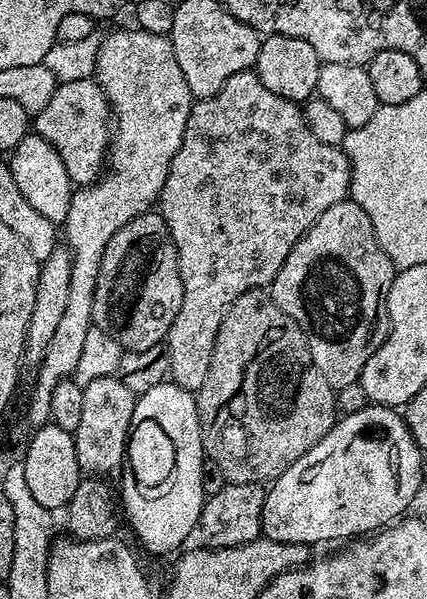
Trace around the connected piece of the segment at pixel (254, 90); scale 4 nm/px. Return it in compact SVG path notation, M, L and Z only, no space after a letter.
M255 71L234 74L234 78L230 78L230 82L222 86L222 90L218 90L218 94L193 103L190 118L186 118L186 134L182 138L182 146L178 146L178 154L174 154L170 162L170 170L166 174L166 182L162 186L158 201L158 211L170 230L170 238L178 254L178 270L182 274L182 307L179 308L178 318L174 318L166 337L170 354L168 374L171 383L193 394L199 392L202 382L206 382L210 358L214 354L214 342L218 338L218 330L228 308L237 300L247 297L251 288L267 289L278 270L282 270L282 262L286 262L290 250L294 250L294 246L308 233L310 226L314 226L314 222L318 222L318 218L322 218L322 214L326 214L326 210L330 210L334 202L349 199L351 187L352 167L343 147L335 148L326 146L326 142L318 142L318 138L310 134L310 126L306 126L301 105L297 101L274 94L274 90L266 90Z

